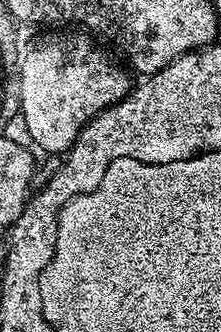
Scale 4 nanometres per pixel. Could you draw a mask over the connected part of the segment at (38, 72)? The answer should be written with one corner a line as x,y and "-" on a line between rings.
89,33
82,34
46,34
39,42
30,46
21,55
22,73
22,107
21,113
29,127
29,135
35,147
47,150
50,154
65,155
70,145
80,136
84,129
100,112
114,106
121,98
126,97
132,89
132,81
93,42
95,39

